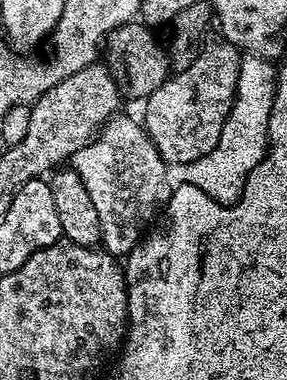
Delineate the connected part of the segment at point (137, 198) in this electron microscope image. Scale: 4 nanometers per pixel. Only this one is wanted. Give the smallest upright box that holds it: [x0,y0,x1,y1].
[70,114,169,258]

